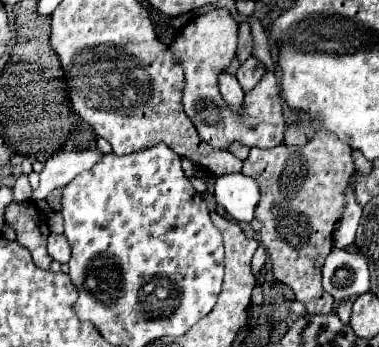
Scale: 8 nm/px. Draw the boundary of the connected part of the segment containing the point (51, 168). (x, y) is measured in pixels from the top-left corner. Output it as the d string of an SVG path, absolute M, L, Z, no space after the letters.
M86 150L86 152L58 152L46 160L40 172L40 186L34 190L32 200L44 200L52 190L64 188L72 178L80 172L92 168L96 160L102 156L100 150Z

